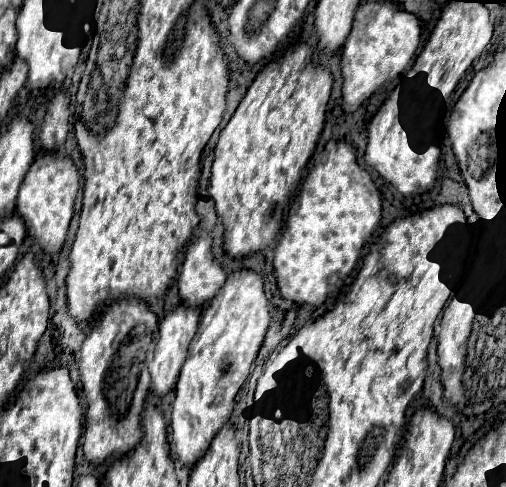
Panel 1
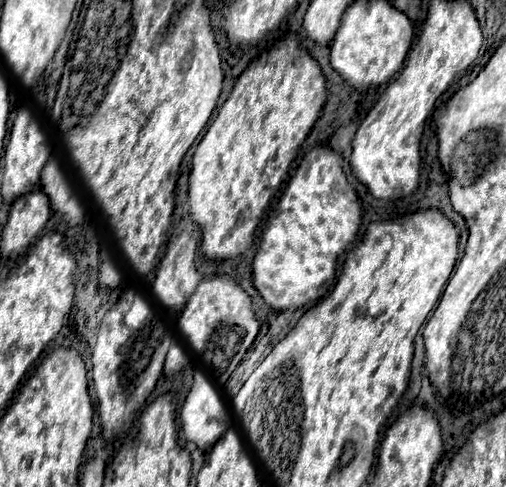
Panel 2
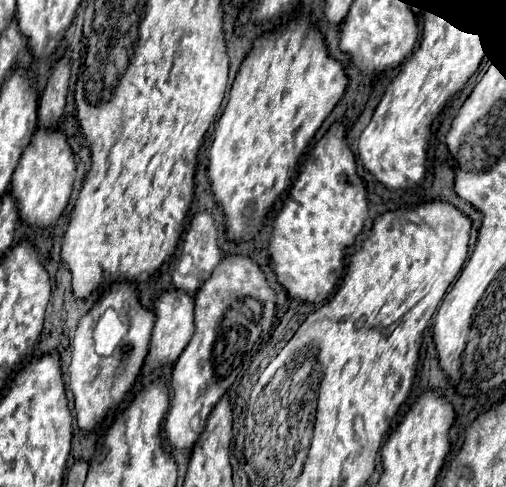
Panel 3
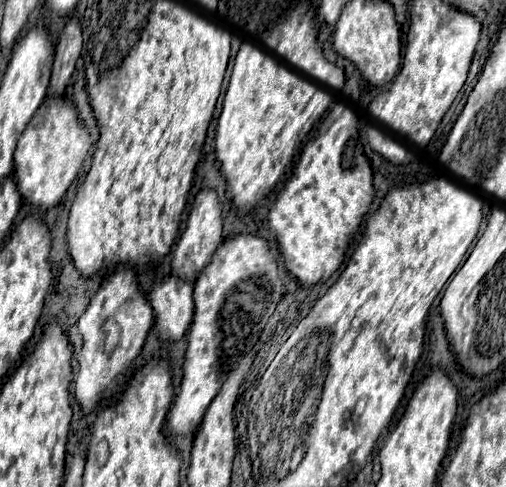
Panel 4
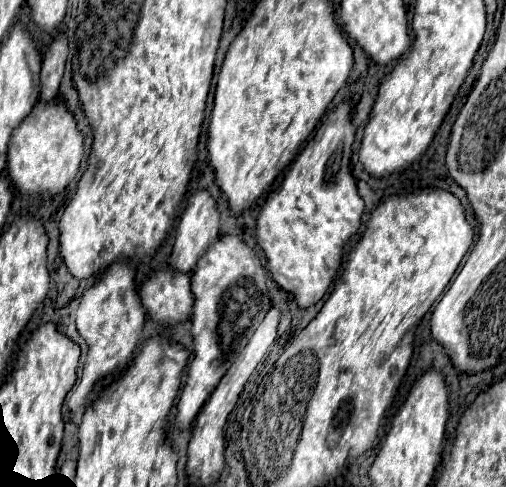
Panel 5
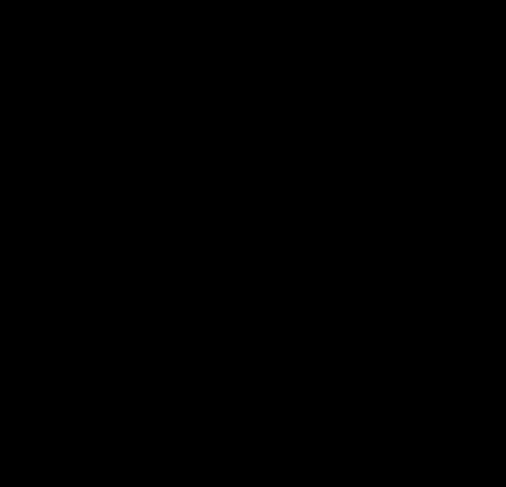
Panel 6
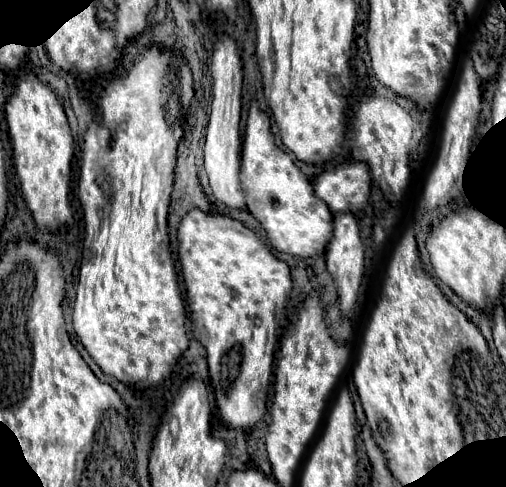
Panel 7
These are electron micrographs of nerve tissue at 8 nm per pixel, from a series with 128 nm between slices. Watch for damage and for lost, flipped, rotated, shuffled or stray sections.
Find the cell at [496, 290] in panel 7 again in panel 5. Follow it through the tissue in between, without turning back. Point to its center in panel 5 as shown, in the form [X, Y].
[47, 149]

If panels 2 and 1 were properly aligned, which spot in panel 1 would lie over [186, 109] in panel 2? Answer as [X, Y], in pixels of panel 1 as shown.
[200, 101]

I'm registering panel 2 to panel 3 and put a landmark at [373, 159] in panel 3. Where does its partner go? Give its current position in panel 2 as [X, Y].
[359, 166]

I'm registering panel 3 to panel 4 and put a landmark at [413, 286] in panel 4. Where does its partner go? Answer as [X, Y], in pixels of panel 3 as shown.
[403, 305]

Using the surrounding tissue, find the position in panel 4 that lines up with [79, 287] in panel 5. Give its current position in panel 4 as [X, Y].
[83, 279]

